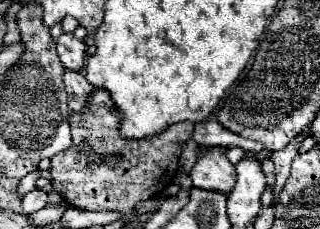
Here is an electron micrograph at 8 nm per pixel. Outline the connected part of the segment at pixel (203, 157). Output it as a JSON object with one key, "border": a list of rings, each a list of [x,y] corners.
{"border":[[[199,146],[199,158],[189,176],[195,188],[229,194],[235,184],[235,166],[227,160],[223,146]]]}

